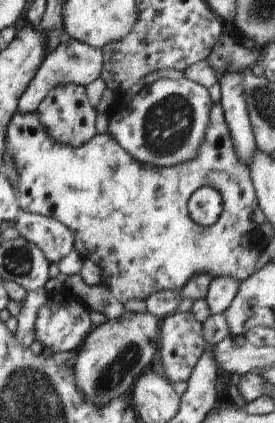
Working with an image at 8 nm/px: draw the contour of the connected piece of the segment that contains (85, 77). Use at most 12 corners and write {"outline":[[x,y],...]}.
{"outline":[[74,38],[45,55],[17,105],[40,109],[58,84],[100,77],[104,51]]}

